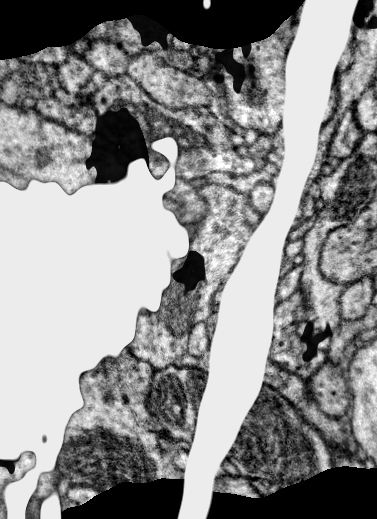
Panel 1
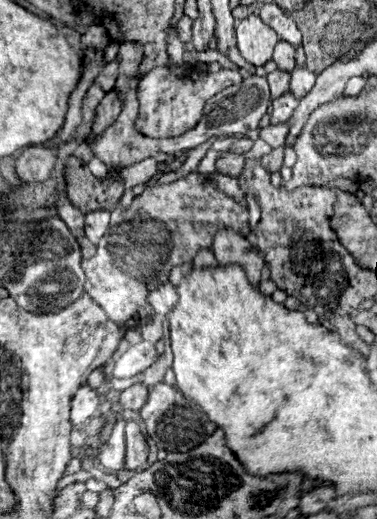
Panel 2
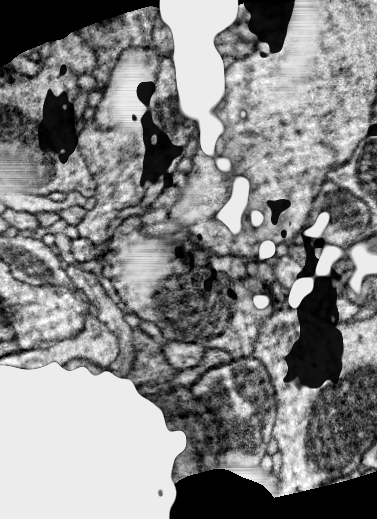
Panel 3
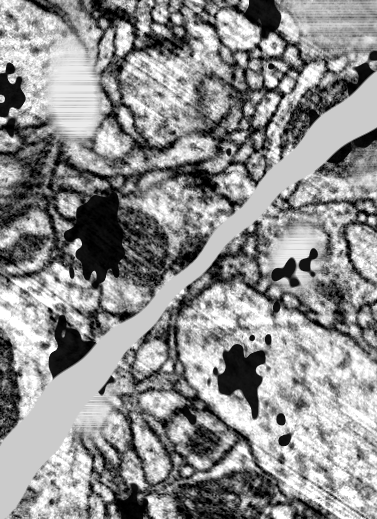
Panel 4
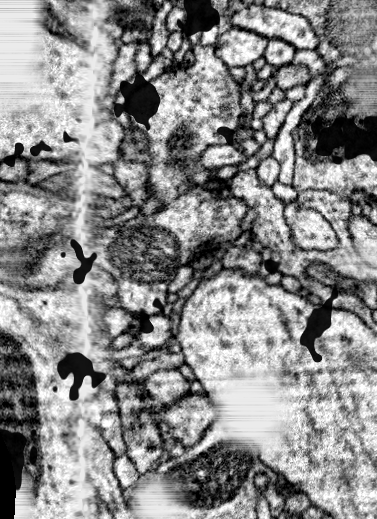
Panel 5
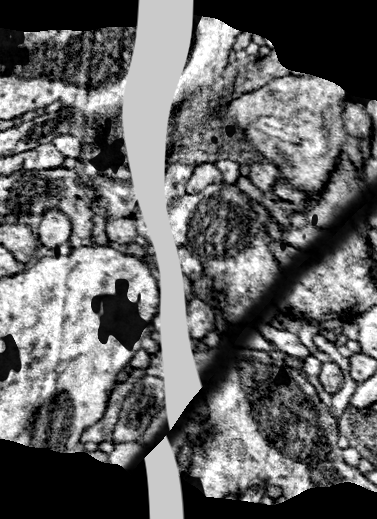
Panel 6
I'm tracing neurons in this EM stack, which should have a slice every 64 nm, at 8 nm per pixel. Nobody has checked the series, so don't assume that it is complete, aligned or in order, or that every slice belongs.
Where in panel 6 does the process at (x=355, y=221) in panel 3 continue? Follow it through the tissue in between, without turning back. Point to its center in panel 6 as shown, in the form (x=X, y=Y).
(x=20, y=241)

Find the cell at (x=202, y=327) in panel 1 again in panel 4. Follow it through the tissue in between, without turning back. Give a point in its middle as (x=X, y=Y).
(x=70, y=204)

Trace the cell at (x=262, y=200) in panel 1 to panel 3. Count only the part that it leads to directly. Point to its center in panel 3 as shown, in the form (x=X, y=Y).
(x=83, y=249)

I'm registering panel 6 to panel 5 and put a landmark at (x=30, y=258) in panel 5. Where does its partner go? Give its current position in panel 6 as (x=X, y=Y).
(x=238, y=120)

